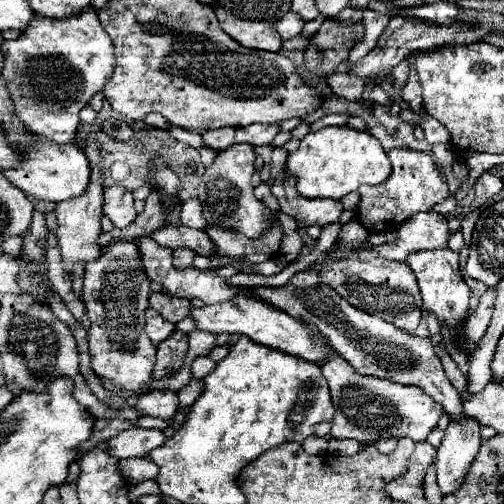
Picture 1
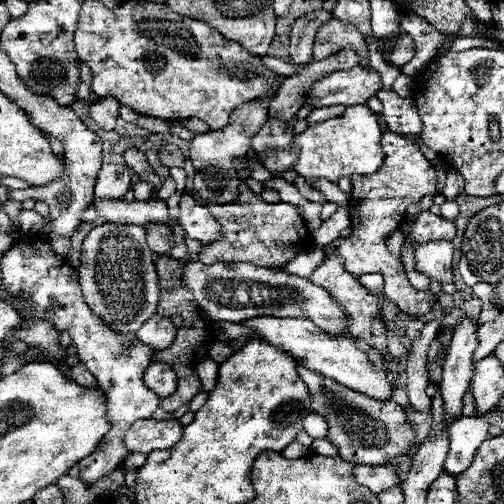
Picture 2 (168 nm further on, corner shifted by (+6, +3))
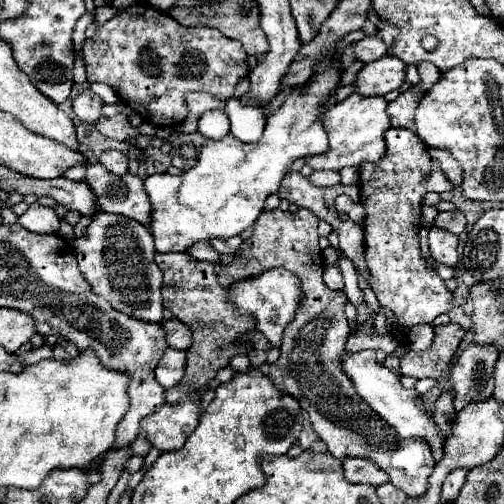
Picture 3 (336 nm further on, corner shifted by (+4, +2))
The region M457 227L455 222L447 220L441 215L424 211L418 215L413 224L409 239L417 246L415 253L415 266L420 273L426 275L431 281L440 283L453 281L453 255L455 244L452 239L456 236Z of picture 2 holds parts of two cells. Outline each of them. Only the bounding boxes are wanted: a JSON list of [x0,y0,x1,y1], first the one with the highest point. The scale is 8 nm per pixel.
[[409,210,456,246],[415,240,455,281]]

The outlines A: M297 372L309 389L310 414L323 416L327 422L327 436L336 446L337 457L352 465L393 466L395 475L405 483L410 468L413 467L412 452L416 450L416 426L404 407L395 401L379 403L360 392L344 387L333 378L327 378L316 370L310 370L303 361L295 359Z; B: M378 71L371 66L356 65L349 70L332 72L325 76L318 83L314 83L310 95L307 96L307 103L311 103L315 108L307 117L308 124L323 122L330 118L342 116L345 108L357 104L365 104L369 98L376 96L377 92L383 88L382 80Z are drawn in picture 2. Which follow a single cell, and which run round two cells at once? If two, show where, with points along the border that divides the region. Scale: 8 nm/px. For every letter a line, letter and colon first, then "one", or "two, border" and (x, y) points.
A: one
B: two, border (346, 106), (336, 103), (315, 108)

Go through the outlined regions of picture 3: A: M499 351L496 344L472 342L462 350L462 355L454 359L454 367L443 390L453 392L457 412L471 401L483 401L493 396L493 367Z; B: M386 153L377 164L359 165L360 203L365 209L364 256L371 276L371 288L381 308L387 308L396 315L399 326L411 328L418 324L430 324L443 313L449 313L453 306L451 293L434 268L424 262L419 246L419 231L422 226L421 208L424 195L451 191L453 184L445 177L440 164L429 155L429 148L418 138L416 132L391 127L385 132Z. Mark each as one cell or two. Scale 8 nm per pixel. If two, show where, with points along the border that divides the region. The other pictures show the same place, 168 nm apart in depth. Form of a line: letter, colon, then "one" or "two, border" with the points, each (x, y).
A: one
B: one

